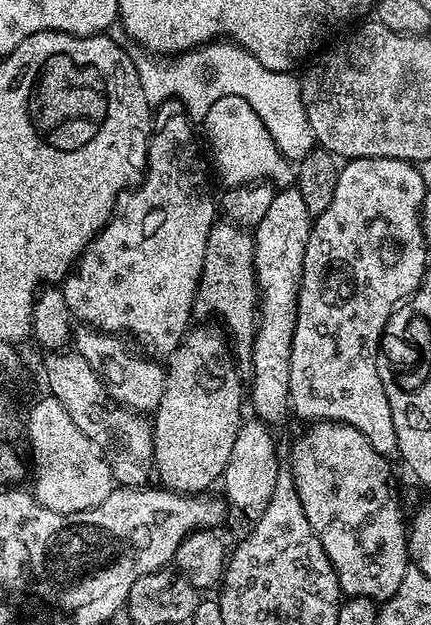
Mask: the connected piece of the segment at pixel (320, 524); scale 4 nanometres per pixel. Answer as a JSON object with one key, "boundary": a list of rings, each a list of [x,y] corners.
{"boundary":[[[321,420],[307,426],[310,427],[295,440],[294,447],[290,450],[290,459],[288,459],[288,465],[296,484],[296,492],[300,496],[300,504],[304,508],[304,516],[308,516],[308,524],[312,524],[312,532],[316,532],[328,560],[332,560],[332,568],[336,572],[343,595],[351,598],[371,598],[376,604],[387,602],[396,592],[396,588],[400,588],[400,580],[404,580],[404,572],[411,561],[408,526],[405,521],[402,523],[402,510],[398,507],[397,500],[394,499],[394,478],[390,475],[391,463],[380,452],[376,452],[376,448],[372,448],[370,441],[354,426],[343,422],[323,422]]]}

